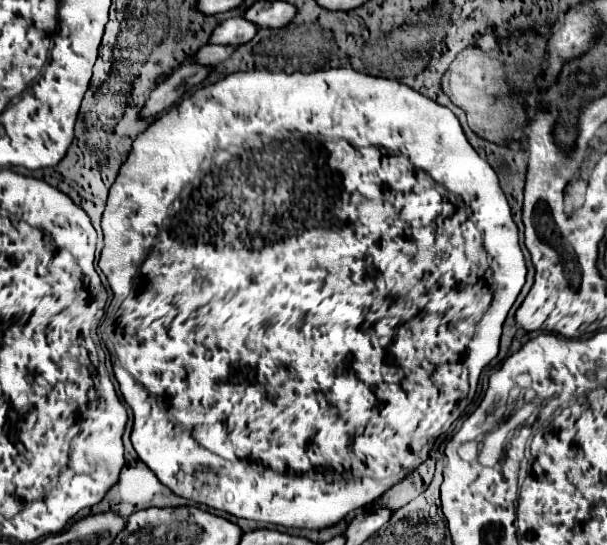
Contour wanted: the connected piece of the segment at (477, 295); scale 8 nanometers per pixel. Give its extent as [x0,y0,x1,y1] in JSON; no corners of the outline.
[99,67,527,529]

